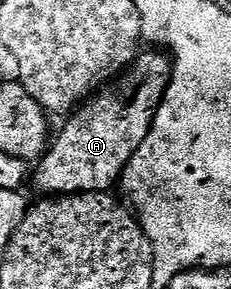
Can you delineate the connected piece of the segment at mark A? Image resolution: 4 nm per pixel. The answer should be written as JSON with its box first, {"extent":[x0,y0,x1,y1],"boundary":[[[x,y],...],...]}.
{"extent":[32,49,171,197],"boundary":[[[150,49],[147,55],[146,52],[139,54],[127,70],[109,80],[104,89],[99,90],[93,98],[83,102],[67,118],[71,119],[63,125],[62,132],[55,139],[53,136],[52,142],[37,160],[38,168],[35,171],[33,168],[32,183],[34,179],[35,185],[43,191],[41,194],[46,197],[83,195],[84,193],[106,193],[114,189],[110,187],[117,188],[128,161],[134,156],[136,149],[140,149],[144,137],[150,132],[154,112],[157,111],[159,103],[162,102],[162,94],[170,84],[171,66],[171,60],[165,54]]]}

